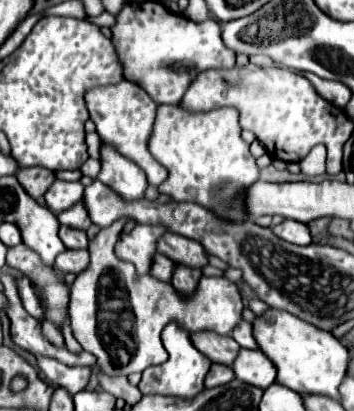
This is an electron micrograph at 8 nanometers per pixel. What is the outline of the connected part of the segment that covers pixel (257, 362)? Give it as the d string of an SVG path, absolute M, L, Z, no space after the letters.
M241 350L233 364L233 370L237 380L259 386L263 390L269 388L277 376L277 368L273 366L273 362L259 350Z

